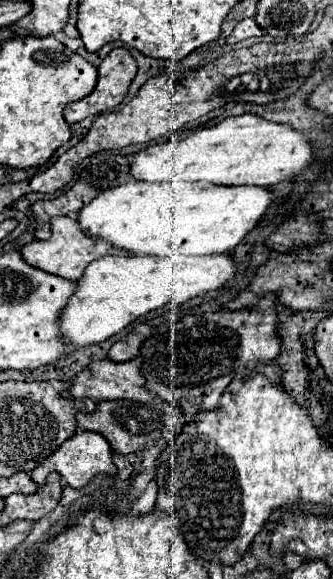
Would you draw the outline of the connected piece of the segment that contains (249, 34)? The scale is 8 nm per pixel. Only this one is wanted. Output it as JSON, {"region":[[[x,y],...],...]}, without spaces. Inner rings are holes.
{"region":[[[253,18],[241,20],[241,22],[235,26],[235,30],[231,32],[233,44],[235,44],[235,42],[241,42],[241,40],[247,40],[247,38],[253,38],[253,36],[261,36],[261,30],[257,28],[257,24],[255,24]]]}

